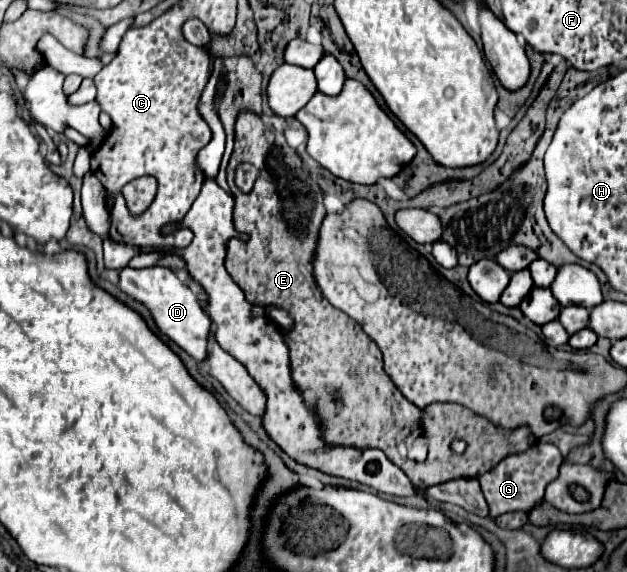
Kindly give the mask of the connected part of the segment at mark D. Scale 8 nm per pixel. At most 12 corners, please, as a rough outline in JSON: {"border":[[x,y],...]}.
{"border":[[161,266],[123,268],[119,286],[199,362],[211,318]]}

